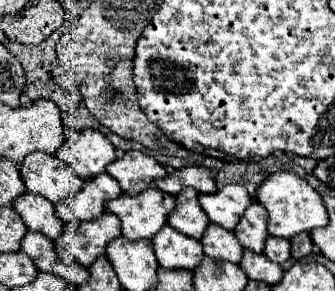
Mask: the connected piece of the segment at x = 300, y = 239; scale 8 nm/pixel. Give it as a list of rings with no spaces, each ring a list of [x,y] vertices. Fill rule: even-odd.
[[[301,232],[301,234],[297,234],[297,236],[291,238],[291,256],[295,260],[301,260],[303,256],[309,256],[311,248],[313,248],[313,242],[311,242],[311,238],[309,238],[307,232]]]

